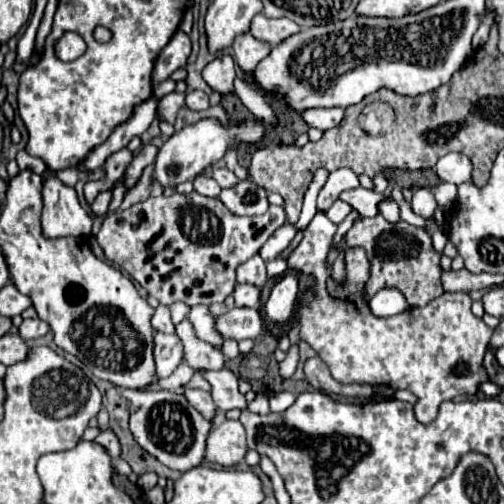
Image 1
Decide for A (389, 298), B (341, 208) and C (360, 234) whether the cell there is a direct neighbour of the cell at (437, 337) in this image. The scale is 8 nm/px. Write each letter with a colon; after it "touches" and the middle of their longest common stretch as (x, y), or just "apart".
A: touches (394, 314)
B: touches (329, 218)
C: touches (370, 267)

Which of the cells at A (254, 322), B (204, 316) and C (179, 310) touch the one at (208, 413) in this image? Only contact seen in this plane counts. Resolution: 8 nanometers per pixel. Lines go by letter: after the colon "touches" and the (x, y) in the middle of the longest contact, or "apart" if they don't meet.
A: apart
B: apart
C: apart

